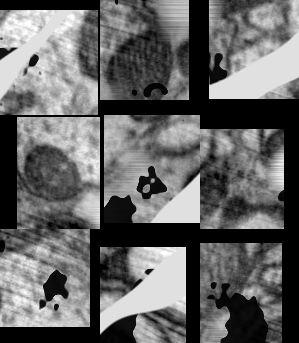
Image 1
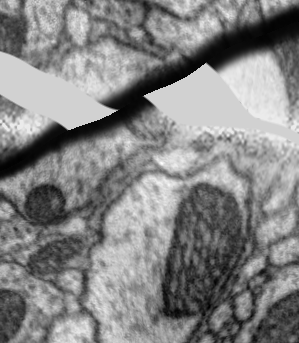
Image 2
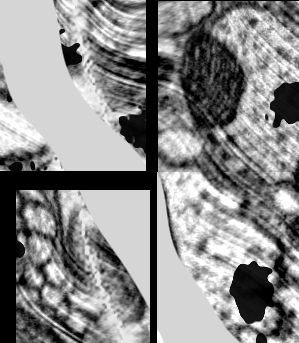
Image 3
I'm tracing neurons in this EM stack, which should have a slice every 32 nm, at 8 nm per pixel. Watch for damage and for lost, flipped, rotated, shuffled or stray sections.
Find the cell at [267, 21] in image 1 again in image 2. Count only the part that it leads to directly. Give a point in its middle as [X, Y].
[69, 279]

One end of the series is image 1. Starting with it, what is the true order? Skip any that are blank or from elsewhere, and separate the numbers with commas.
1, 3, 2

